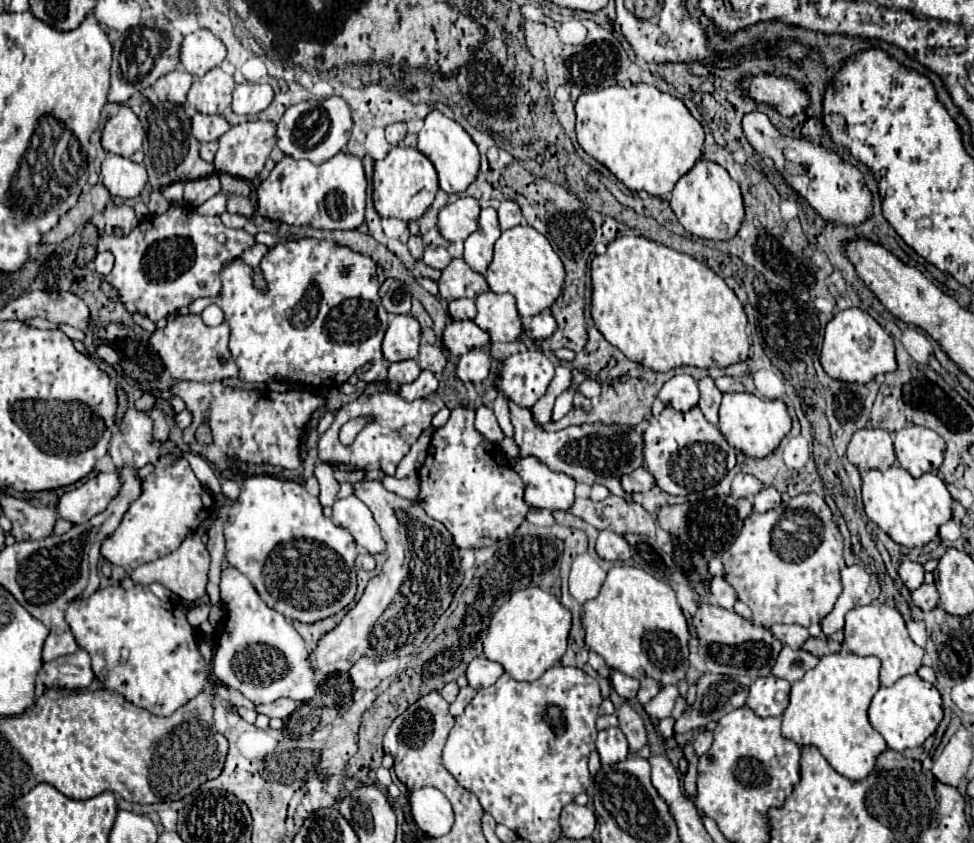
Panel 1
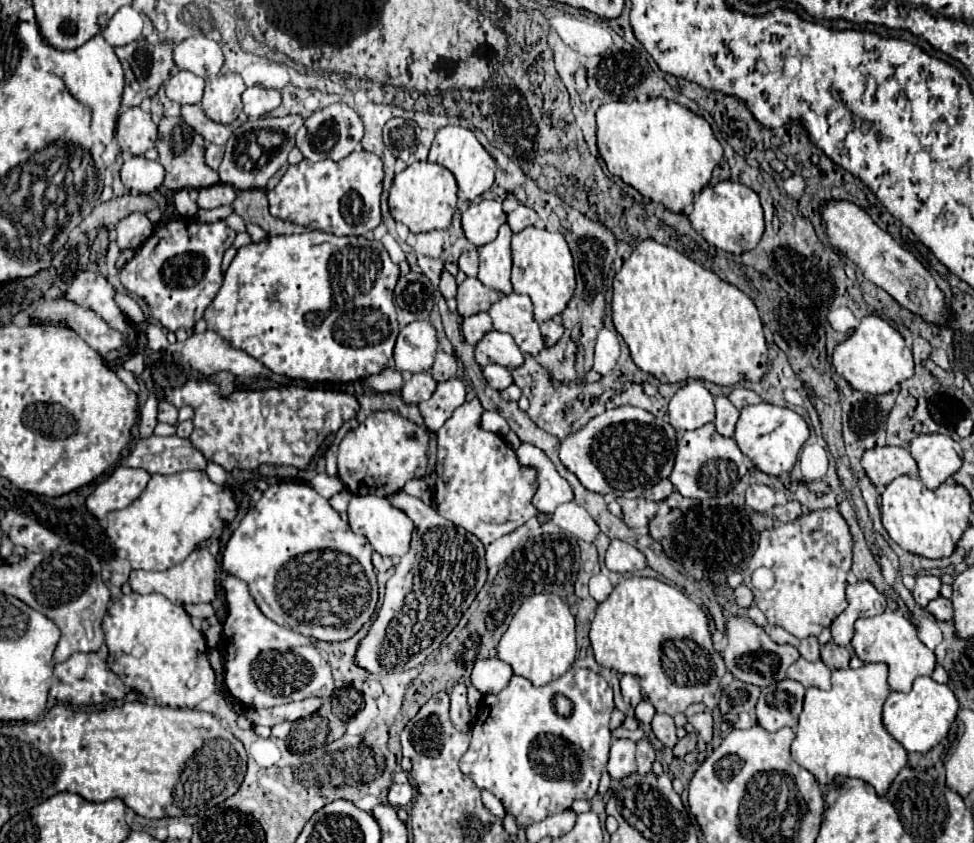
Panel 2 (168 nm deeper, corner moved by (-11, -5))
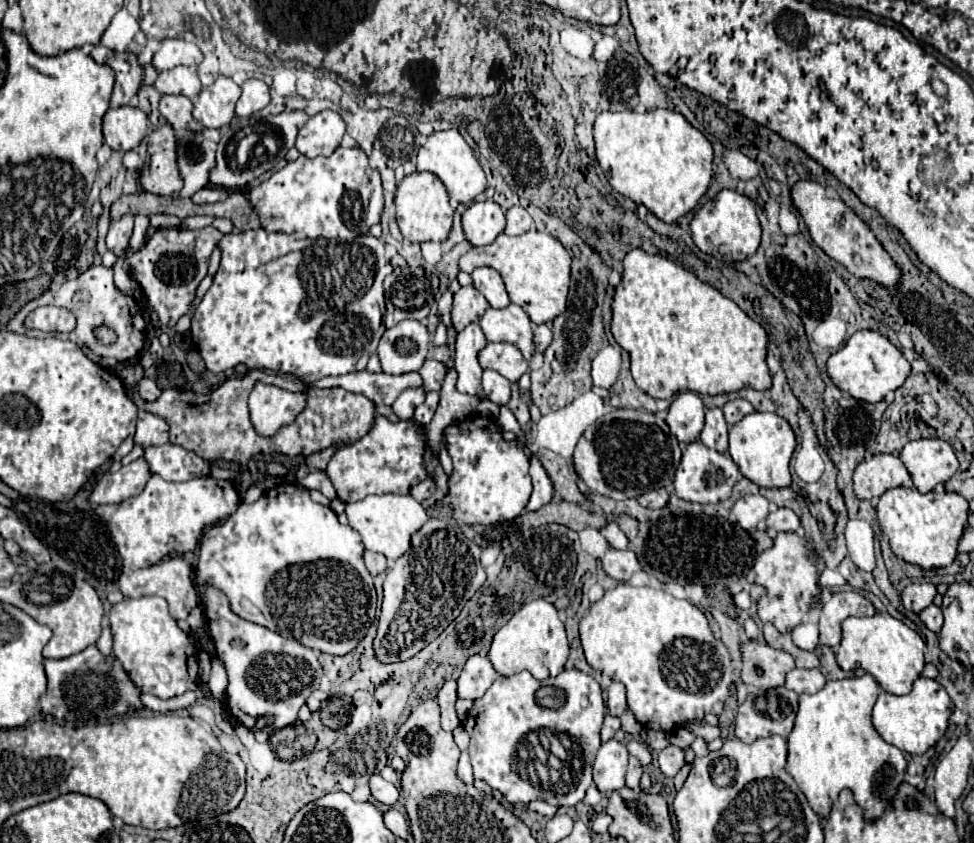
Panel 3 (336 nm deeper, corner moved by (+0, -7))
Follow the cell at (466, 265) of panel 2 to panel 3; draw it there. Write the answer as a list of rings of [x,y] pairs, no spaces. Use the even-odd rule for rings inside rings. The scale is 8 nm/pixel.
[[[530,229],[518,237],[508,237],[500,233],[494,243],[472,247],[468,253],[464,253],[458,261],[458,267],[460,271],[471,274],[478,265],[484,263],[500,273],[510,301],[518,303],[536,325],[548,323],[564,313],[570,283],[570,255],[556,237],[540,233],[536,229]]]

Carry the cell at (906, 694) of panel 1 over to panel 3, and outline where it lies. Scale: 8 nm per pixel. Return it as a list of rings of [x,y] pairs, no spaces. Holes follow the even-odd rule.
[[[920,677],[914,681],[914,687],[908,695],[898,697],[882,691],[872,711],[872,723],[884,741],[898,747],[900,751],[918,755],[918,753],[926,753],[944,735],[948,727],[948,717],[952,711],[954,711],[954,705],[948,693],[944,691],[944,687],[934,679]]]

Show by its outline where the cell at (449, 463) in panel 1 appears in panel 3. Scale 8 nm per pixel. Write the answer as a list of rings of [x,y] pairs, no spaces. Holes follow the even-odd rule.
[[[480,415],[450,425],[444,435],[454,469],[448,477],[448,493],[426,509],[428,517],[446,519],[458,527],[472,527],[478,523],[494,525],[520,517],[532,493],[532,479],[528,473],[530,449],[518,441],[504,441],[496,421]]]

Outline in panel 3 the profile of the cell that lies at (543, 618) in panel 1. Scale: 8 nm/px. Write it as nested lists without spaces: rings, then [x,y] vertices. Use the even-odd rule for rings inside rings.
[[[534,599],[526,603],[504,627],[496,631],[488,657],[500,675],[514,675],[526,669],[536,681],[556,677],[568,659],[568,639],[556,607],[546,599]]]

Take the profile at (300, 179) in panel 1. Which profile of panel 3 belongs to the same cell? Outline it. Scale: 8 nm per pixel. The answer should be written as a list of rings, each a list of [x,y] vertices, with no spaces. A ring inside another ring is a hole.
[[[338,147],[330,157],[308,159],[300,155],[270,179],[250,189],[248,199],[266,231],[296,233],[300,239],[340,237],[352,241],[380,221],[384,205],[380,175],[370,167],[360,147]]]

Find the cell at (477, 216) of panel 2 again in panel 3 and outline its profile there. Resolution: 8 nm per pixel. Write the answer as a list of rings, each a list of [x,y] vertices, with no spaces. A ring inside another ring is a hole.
[[[494,201],[472,203],[462,213],[462,229],[472,245],[488,245],[504,231],[504,209]]]

